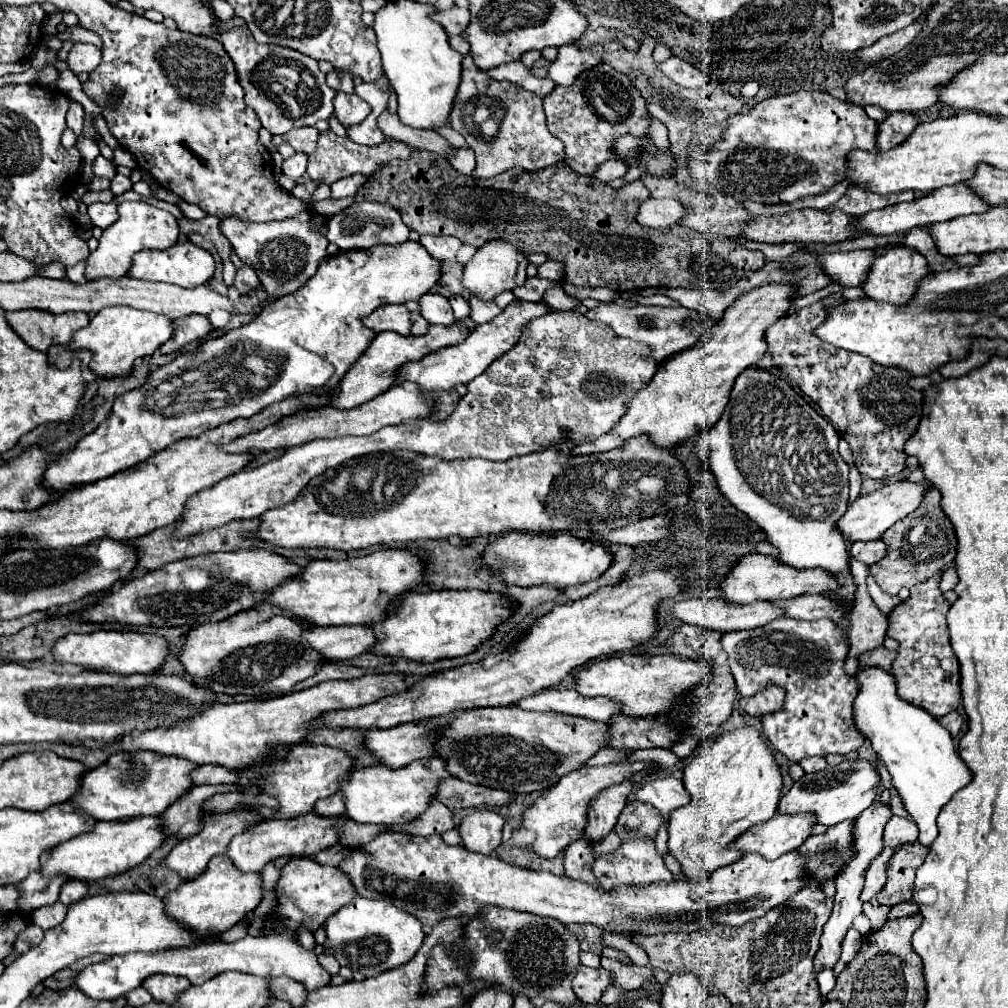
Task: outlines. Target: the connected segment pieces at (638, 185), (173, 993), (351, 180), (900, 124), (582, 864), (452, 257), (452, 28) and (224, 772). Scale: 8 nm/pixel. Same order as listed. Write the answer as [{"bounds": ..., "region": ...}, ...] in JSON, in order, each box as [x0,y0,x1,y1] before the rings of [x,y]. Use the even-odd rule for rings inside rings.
[{"bounds":[618,181,650,201],"region":[[[634,181],[634,183],[630,183],[630,185],[626,185],[626,187],[622,187],[620,189],[620,193],[618,193],[618,197],[620,199],[624,199],[624,201],[630,201],[630,199],[636,199],[636,201],[646,201],[648,197],[650,197],[650,191],[642,185],[642,181]]]},{"bounds":[142,975,190,1005],"region":[[[154,975],[154,977],[148,977],[144,983],[142,983],[154,997],[154,1001],[162,1001],[162,1003],[168,1003],[172,1005],[178,997],[178,993],[182,989],[188,989],[190,987],[190,981],[186,977],[174,977],[174,975]]]},{"bounds":[330,175,366,199],"region":[[[354,175],[354,177],[346,177],[346,179],[340,179],[336,183],[332,183],[332,195],[330,199],[342,199],[342,197],[352,197],[356,195],[358,187],[366,181],[366,177],[362,175]]]},{"bounds":[876,111,918,151],"region":[[[910,111],[890,113],[882,123],[878,123],[878,135],[876,135],[876,147],[880,151],[888,151],[896,145],[900,145],[908,133],[918,125],[918,117]]]},{"bounds":[564,833,598,885],"region":[[[586,833],[564,849],[564,869],[566,869],[564,875],[566,877],[598,885],[596,877],[590,871],[592,863],[594,863],[594,851],[592,851],[590,841],[586,841]]]},{"bounds":[420,235,460,263],"region":[[[424,235],[420,237],[422,247],[440,263],[458,263],[456,253],[460,249],[460,241],[454,237],[430,237]]]},{"bounds":[430,7,470,35],"region":[[[454,7],[454,9],[446,9],[446,11],[434,11],[430,15],[430,19],[440,23],[448,35],[460,35],[470,21],[470,13],[466,9]]]},{"bounds":[192,765,236,785],"region":[[[200,765],[192,773],[194,785],[220,785],[220,783],[236,783],[236,773],[218,765]]]}]

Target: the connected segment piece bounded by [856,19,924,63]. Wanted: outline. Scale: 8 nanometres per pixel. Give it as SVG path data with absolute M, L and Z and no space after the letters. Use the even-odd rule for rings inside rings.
M918 19L914 21L912 25L908 25L906 29L900 29L896 31L894 35L886 35L884 39L880 39L878 43L866 47L866 49L860 49L856 53L856 61L862 61L862 63L876 63L880 59L886 59L886 57L892 57L894 53L898 53L900 49L904 49L916 35L918 31L922 29L922 23L924 19Z

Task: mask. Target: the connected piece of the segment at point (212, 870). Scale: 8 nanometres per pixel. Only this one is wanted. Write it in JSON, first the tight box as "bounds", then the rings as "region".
{"bounds":[164,855,262,939],"region":[[[216,855],[210,859],[206,871],[200,877],[182,883],[176,891],[164,897],[164,911],[170,917],[176,917],[178,923],[182,923],[200,939],[208,939],[236,925],[244,917],[244,913],[256,909],[260,901],[262,901],[260,873],[242,873],[228,861],[228,857]]]}

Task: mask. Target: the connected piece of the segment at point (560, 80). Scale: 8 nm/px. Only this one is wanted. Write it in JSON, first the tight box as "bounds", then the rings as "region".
{"bounds":[548,43,606,87],"region":[[[576,43],[562,45],[558,49],[558,59],[550,65],[548,79],[552,79],[556,85],[566,85],[568,87],[582,71],[602,63],[604,51],[606,49],[604,49],[602,43],[594,43],[586,49],[582,49]]]}

